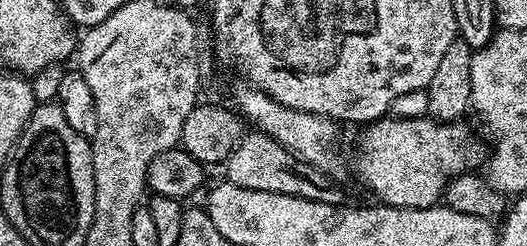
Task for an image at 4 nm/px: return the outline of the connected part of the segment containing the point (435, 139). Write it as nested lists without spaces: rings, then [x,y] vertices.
[[[429,117],[375,119],[361,128],[354,167],[363,185],[372,194],[379,195],[382,198],[379,200],[387,207],[439,206],[451,179],[473,172],[484,163],[481,141],[464,124],[462,121],[439,123]]]

